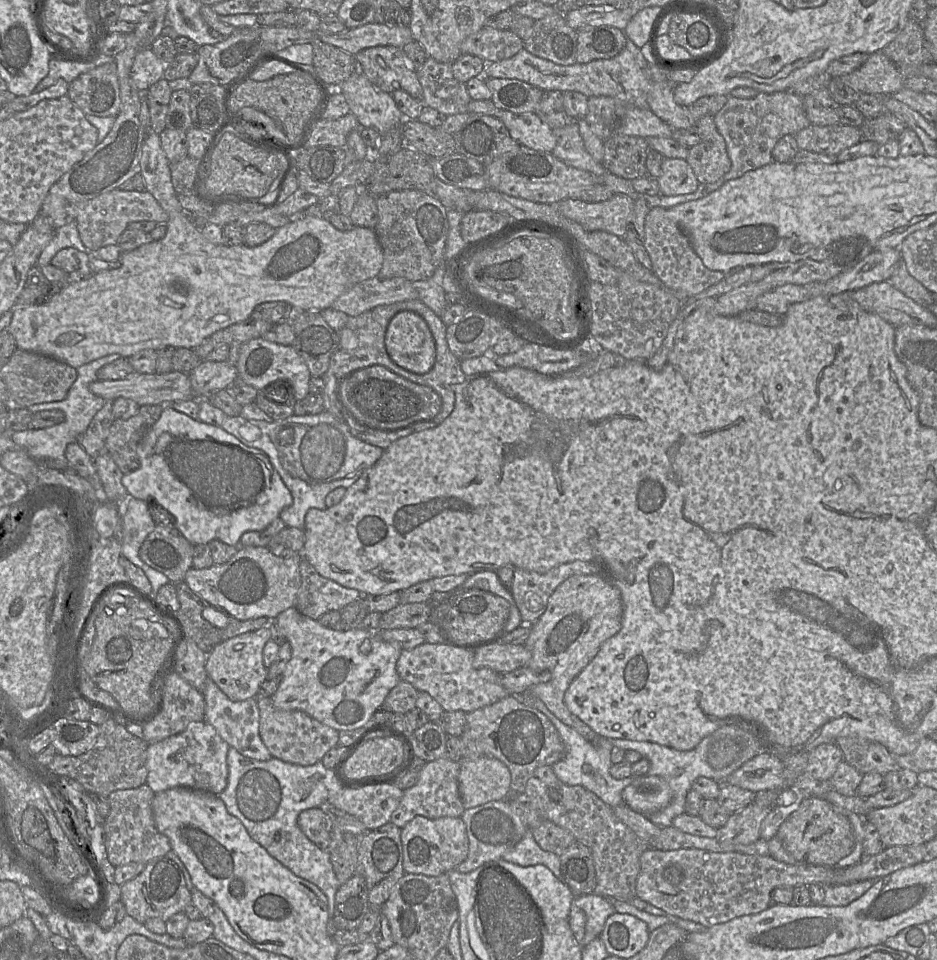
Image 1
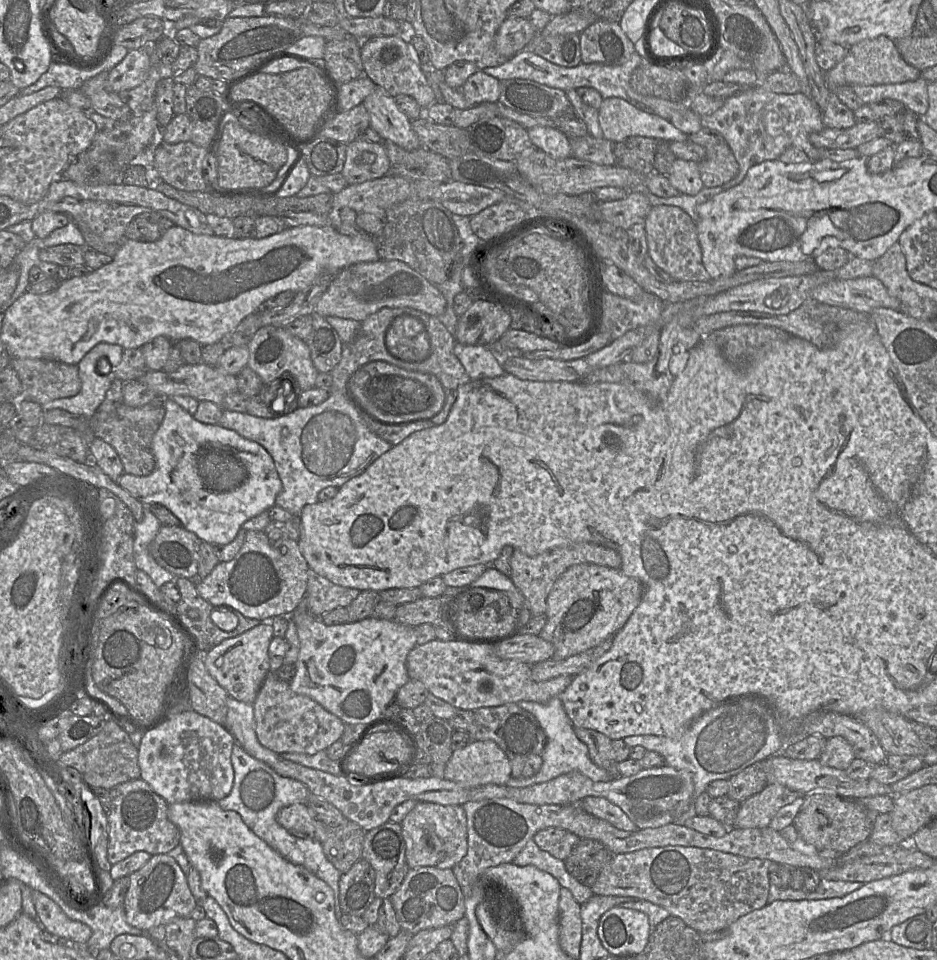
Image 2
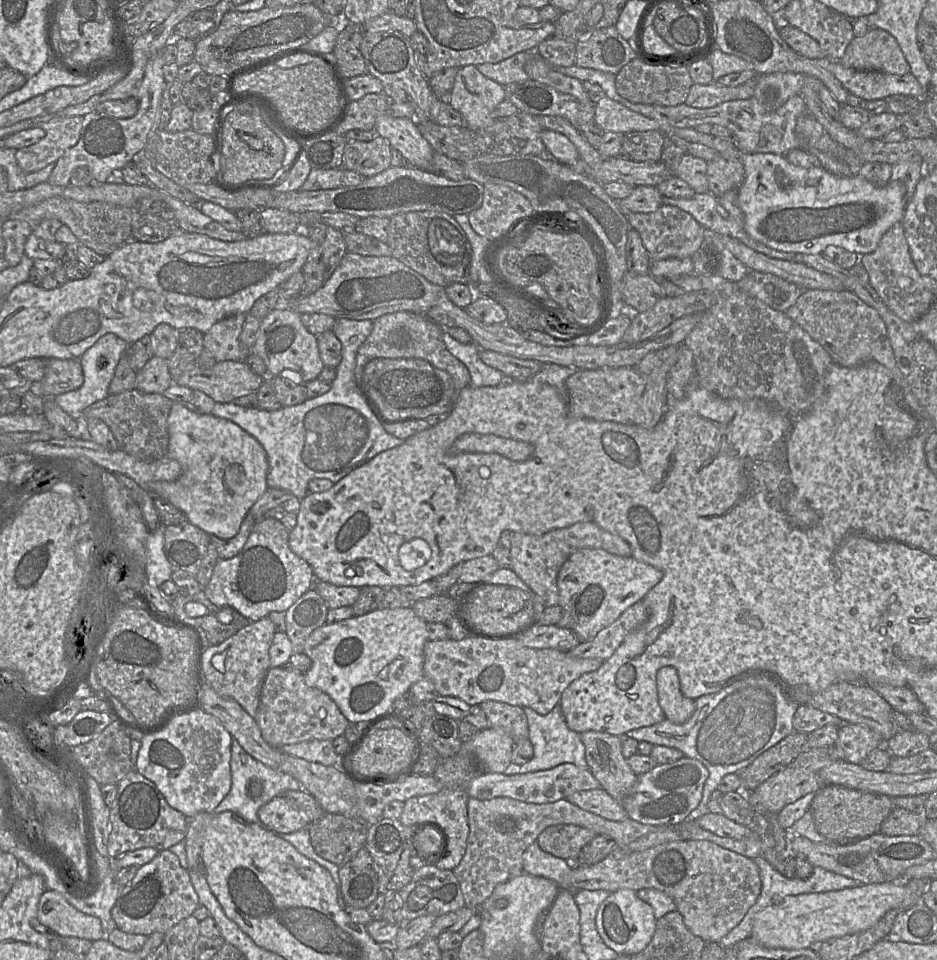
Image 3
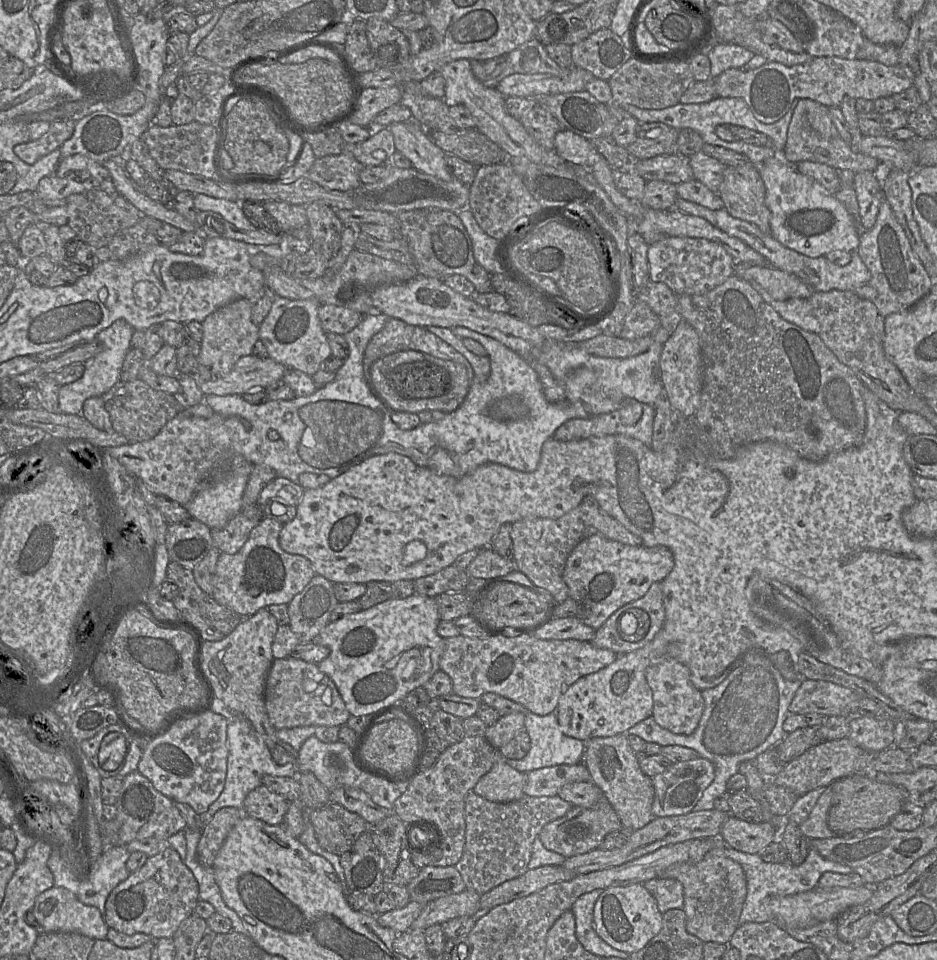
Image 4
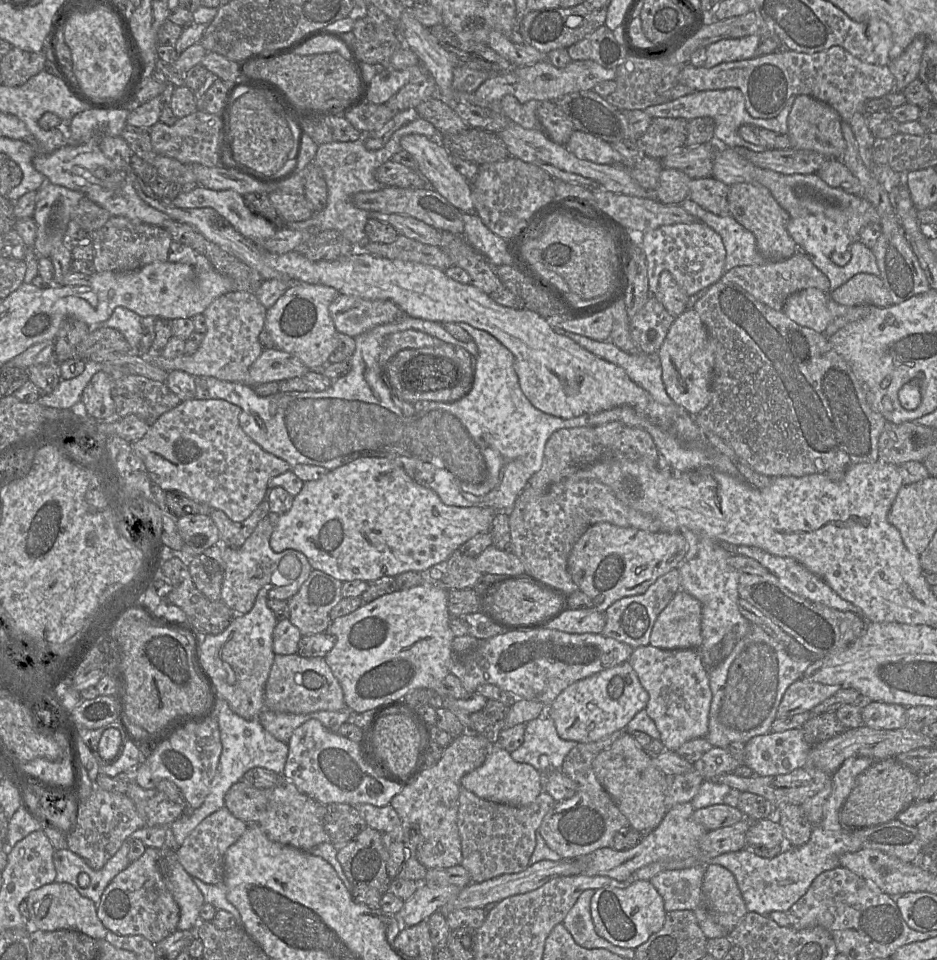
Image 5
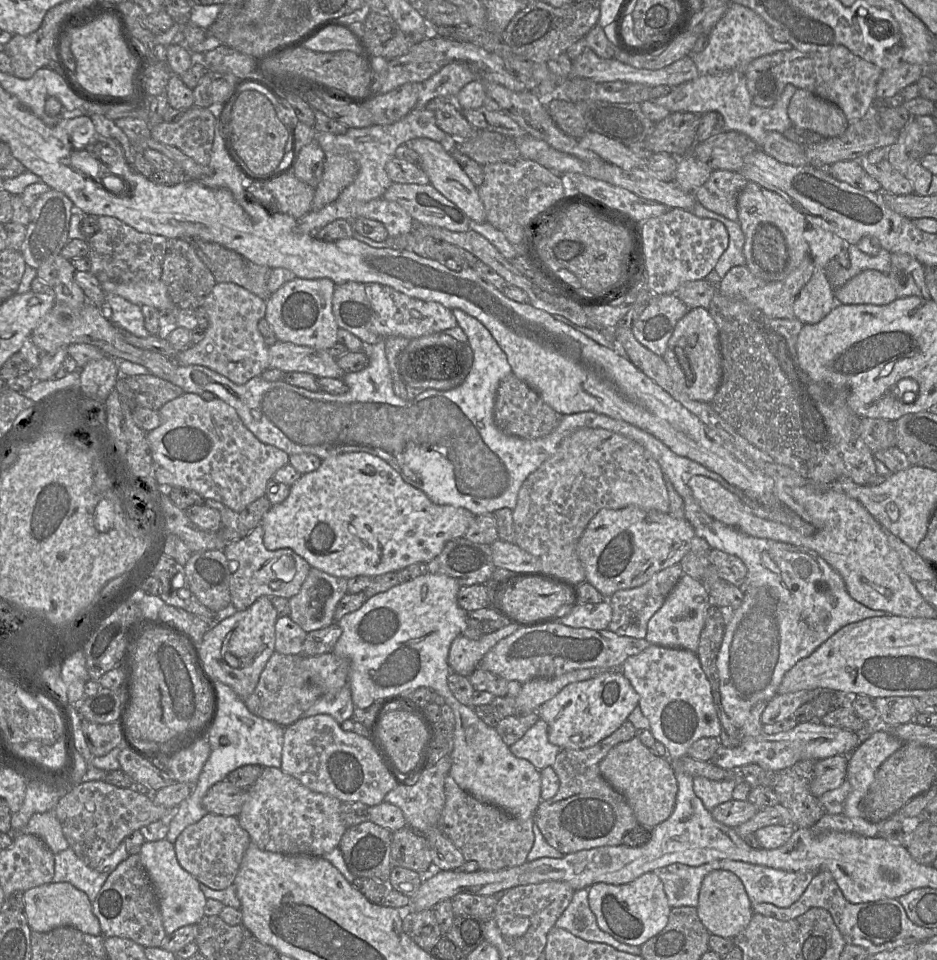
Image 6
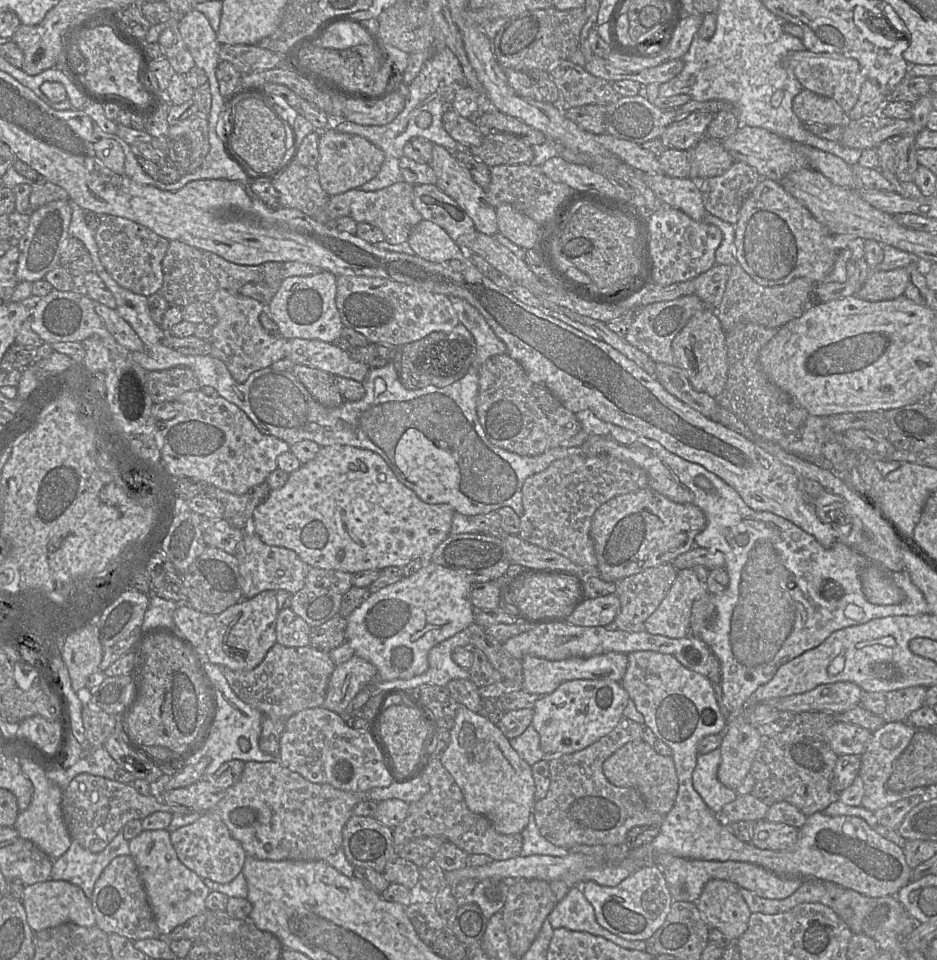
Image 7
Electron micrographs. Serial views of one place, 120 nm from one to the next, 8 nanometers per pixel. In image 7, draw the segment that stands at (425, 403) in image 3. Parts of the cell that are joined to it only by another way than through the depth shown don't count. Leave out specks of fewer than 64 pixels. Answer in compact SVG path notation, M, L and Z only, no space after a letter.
M433 332L401 347L401 382L404 386L409 389L419 389L429 385L444 387L466 374L474 360L473 348L470 343L458 347L457 341L443 341L448 338L449 335L444 332Z

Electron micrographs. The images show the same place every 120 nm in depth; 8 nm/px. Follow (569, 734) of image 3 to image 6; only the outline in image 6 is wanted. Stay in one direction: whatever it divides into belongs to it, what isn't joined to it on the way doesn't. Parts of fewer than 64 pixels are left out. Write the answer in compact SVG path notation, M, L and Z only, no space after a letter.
M539 719L516 743L510 746L511 753L532 763L539 771L554 764L558 753L563 750L548 739L547 723Z

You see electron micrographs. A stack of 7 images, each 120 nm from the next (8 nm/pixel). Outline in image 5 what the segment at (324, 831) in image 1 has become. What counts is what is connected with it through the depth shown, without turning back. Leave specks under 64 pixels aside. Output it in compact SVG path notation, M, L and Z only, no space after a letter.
M239 781L231 786L224 797L226 807L236 818L247 824L258 824L267 807L267 791Z

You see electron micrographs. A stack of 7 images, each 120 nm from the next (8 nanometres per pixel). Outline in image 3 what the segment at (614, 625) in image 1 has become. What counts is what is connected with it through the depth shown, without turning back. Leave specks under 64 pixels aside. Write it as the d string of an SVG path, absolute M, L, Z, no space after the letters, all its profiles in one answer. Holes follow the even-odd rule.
M580 549L565 561L558 573L559 606L562 618L557 623L573 631L581 642L586 642L615 622L620 615L643 600L662 580L664 573L634 557L621 557L602 549ZM587 731L581 735L589 771L616 801L622 803L635 787L638 775L622 754L621 736Z

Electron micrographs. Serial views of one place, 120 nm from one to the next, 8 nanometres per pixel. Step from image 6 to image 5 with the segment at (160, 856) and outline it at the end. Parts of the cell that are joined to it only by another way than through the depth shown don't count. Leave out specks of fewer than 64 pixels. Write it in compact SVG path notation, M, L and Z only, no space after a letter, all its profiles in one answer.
M165 845L160 850L162 850L160 872L167 888L172 893L180 909L180 918L177 930L191 930L197 925L199 921L201 921L200 910L205 904L203 894L193 881L192 876L185 871L179 862L176 851L165 850Z

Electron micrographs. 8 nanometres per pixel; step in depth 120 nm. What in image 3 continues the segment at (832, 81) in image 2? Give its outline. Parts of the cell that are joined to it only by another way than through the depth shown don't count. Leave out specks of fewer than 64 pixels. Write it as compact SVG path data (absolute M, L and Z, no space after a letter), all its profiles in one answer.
M869 28L849 43L840 64L863 71L881 71L894 75L910 73L910 66L896 39L886 30Z

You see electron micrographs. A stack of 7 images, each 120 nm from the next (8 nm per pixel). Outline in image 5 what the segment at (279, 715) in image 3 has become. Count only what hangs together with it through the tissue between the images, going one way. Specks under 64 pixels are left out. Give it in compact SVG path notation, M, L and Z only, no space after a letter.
M299 654L277 655L265 685L265 708L276 713L308 714L338 711L346 707L344 693L325 657L307 658Z

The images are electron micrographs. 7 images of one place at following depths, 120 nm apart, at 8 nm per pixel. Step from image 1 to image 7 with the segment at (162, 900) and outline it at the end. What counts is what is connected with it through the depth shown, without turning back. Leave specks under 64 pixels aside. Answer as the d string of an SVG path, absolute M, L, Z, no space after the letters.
M130 855L118 856L110 862L96 881L90 900L95 924L104 933L118 934L131 941L161 937L139 871Z

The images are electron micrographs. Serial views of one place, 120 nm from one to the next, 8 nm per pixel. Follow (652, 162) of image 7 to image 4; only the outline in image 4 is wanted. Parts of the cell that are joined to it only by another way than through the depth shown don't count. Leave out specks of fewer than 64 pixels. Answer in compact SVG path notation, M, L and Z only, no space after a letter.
M566 129L556 133L554 146L564 162L572 166L591 169L602 156L590 140Z

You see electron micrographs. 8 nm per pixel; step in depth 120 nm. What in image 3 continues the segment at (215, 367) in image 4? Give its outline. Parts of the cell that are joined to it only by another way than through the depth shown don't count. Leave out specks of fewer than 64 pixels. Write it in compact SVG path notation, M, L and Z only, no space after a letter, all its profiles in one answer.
M239 313L216 322L204 333L204 348L217 362L246 360L250 349L241 345L239 337L247 314Z

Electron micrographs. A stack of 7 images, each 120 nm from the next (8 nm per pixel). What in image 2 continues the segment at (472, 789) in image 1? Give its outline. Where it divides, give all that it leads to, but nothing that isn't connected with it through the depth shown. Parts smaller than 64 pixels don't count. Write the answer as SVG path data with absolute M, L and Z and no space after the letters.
M492 740L472 741L453 751L445 764L444 778L464 788L485 784L507 785L511 778L511 765Z

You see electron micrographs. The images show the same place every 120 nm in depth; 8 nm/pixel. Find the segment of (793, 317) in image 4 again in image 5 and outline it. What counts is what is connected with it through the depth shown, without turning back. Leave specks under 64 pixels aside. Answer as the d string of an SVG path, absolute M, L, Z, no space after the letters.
M806 288L791 294L782 312L797 324L824 333L830 322L828 298L827 292Z

